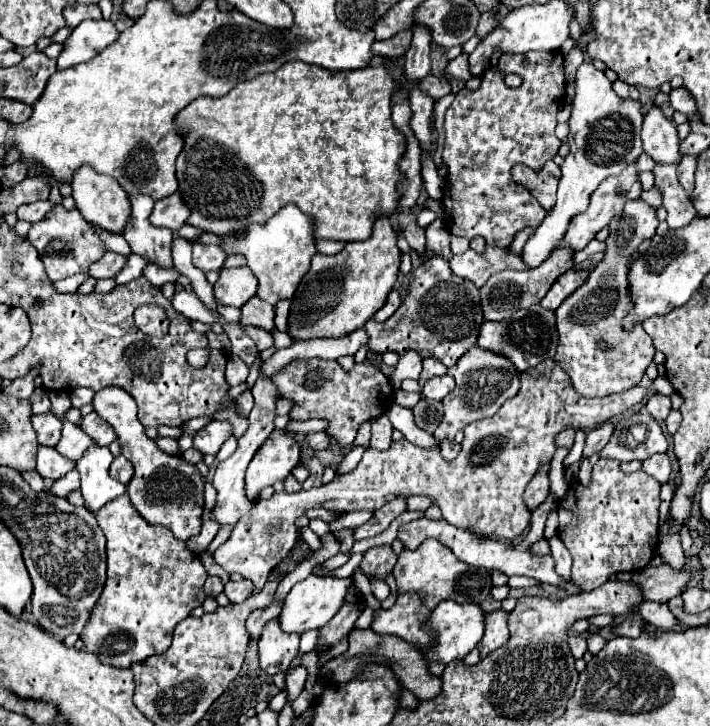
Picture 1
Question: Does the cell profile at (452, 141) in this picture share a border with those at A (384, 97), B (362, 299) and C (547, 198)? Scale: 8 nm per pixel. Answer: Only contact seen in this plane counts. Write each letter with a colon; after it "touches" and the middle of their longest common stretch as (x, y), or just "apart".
A: apart
B: apart
C: touches (527, 186)

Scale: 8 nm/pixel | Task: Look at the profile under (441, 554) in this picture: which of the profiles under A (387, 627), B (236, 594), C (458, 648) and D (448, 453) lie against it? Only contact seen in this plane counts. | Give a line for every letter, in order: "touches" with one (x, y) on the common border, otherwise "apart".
A: touches (419, 596)
B: apart
C: touches (456, 601)
D: apart

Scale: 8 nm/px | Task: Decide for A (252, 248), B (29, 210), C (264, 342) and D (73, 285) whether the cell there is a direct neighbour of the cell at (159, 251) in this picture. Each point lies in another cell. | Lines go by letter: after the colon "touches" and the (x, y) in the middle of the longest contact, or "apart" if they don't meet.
A: apart
B: apart
C: apart
D: apart

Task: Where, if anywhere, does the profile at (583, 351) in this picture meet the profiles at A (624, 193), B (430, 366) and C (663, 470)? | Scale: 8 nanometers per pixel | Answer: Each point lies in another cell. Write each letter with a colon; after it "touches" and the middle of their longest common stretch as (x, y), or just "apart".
A: touches (622, 209)
B: apart
C: apart

